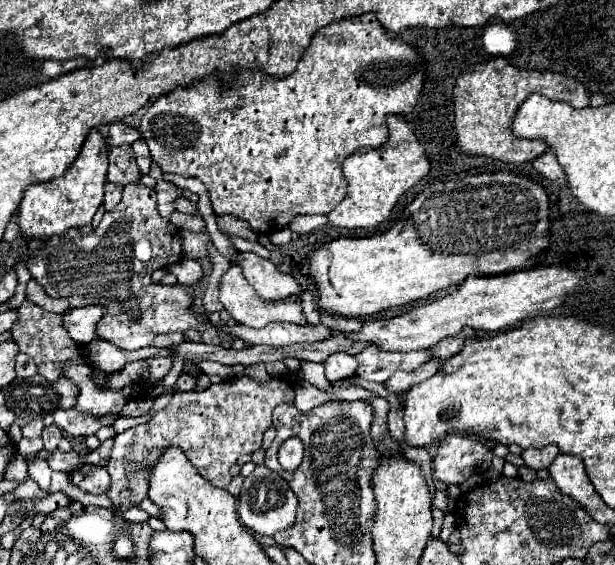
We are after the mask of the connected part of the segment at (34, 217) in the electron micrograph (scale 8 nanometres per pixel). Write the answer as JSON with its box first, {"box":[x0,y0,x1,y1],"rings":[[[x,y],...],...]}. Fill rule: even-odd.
{"box":[19,130,107,242],"rings":[[[91,130],[83,148],[81,156],[67,168],[67,172],[61,178],[33,184],[23,194],[21,206],[19,206],[19,226],[21,236],[25,242],[29,240],[49,240],[51,236],[61,236],[69,228],[81,228],[85,224],[91,224],[97,208],[103,202],[103,184],[107,176],[107,144],[99,130]]]}

